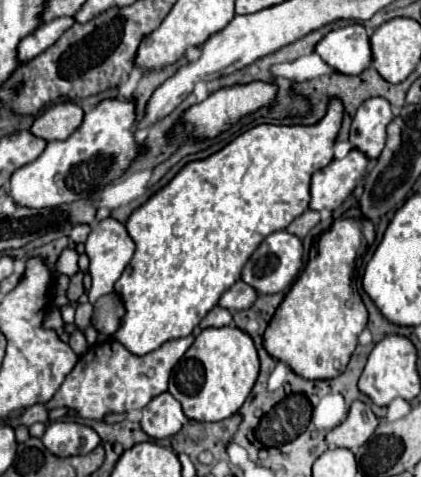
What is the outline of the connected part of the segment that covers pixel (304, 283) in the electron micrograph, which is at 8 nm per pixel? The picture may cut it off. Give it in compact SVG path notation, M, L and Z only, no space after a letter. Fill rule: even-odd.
M357 209L347 211L341 219L343 221L335 221L321 235L303 273L297 277L297 281L285 295L285 301L279 305L277 313L273 315L265 335L263 335L263 345L265 345L267 353L277 361L287 363L291 367L291 371L295 371L303 379L333 379L333 377L341 375L351 359L351 353L357 347L359 333L367 325L367 309L361 303L361 297L357 295L357 291L353 289L351 273L353 273L355 259L361 253L365 253L369 249L369 245L375 241L375 231L373 231L371 221L363 221L363 217L359 217Z

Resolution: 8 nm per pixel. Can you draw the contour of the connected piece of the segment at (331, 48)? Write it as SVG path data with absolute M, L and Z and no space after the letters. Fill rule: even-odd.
M359 23L333 29L317 43L315 53L345 75L361 75L373 63L369 33Z

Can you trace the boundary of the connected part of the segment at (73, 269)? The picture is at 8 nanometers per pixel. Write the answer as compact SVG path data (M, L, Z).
M65 249L63 253L61 253L61 257L59 257L59 261L57 261L57 273L63 273L63 275L67 275L67 277L71 277L71 275L75 275L77 271L79 271L79 267L77 267L77 251L75 249Z

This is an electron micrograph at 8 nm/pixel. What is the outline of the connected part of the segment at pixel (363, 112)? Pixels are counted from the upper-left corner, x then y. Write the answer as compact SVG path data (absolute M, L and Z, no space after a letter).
M371 97L371 101L365 101L357 115L353 117L351 125L351 147L357 147L363 151L369 159L377 159L383 151L387 133L385 127L393 119L389 101L383 101L383 97Z

